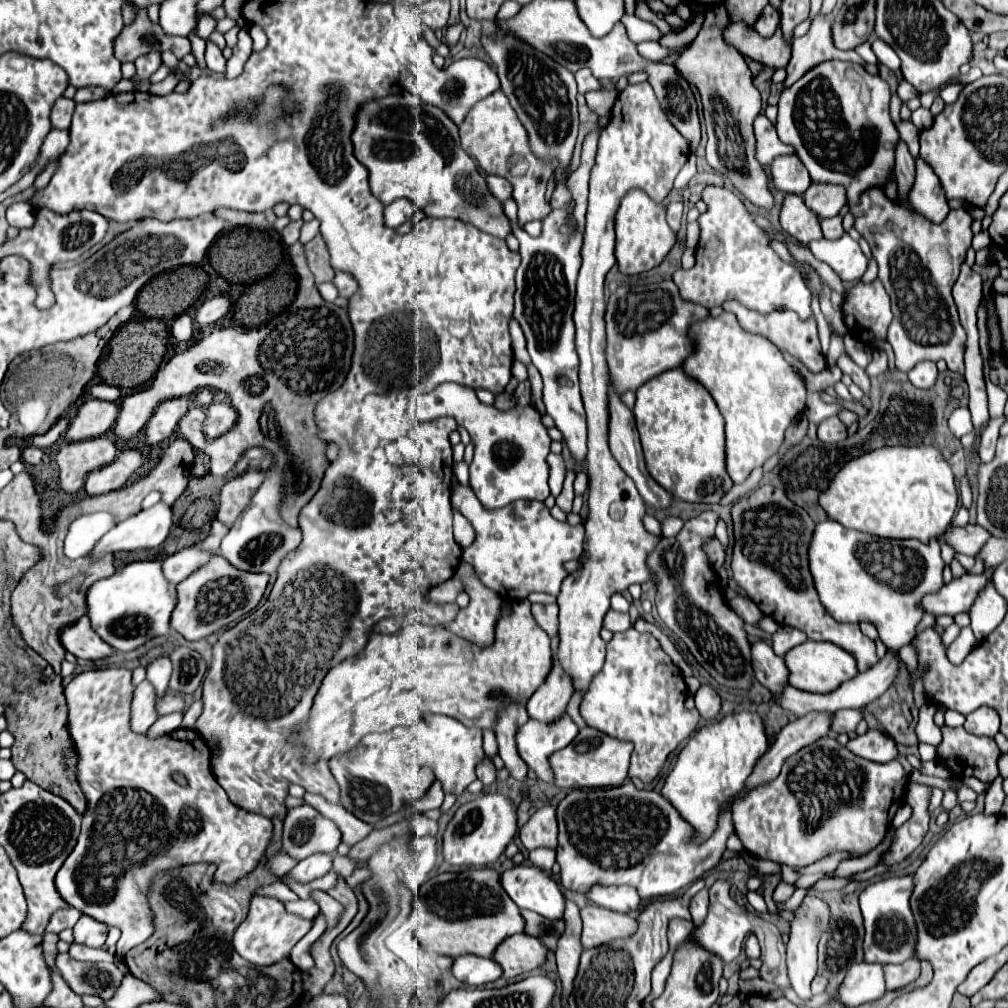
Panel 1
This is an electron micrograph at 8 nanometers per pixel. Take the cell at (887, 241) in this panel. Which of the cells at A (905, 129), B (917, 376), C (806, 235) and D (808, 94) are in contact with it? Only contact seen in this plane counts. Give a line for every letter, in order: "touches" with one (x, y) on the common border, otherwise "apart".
A: apart
B: touches (920, 362)
C: apart
D: touches (863, 192)

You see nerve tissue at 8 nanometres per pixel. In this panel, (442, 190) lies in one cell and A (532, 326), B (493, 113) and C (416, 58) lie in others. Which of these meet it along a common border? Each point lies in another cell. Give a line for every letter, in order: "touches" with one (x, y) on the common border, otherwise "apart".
A: touches (506, 217)
B: touches (467, 153)
C: touches (439, 108)

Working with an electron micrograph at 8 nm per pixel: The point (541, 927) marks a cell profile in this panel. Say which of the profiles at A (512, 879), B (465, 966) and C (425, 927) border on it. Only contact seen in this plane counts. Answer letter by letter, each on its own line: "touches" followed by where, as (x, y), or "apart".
A: touches (541, 915)
B: apart
C: touches (524, 919)

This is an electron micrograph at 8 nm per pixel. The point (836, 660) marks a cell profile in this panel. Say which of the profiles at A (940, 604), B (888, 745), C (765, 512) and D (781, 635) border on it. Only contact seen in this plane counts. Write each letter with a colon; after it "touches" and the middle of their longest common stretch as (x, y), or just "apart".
A: apart
B: apart
C: touches (841, 648)
D: touches (793, 647)

